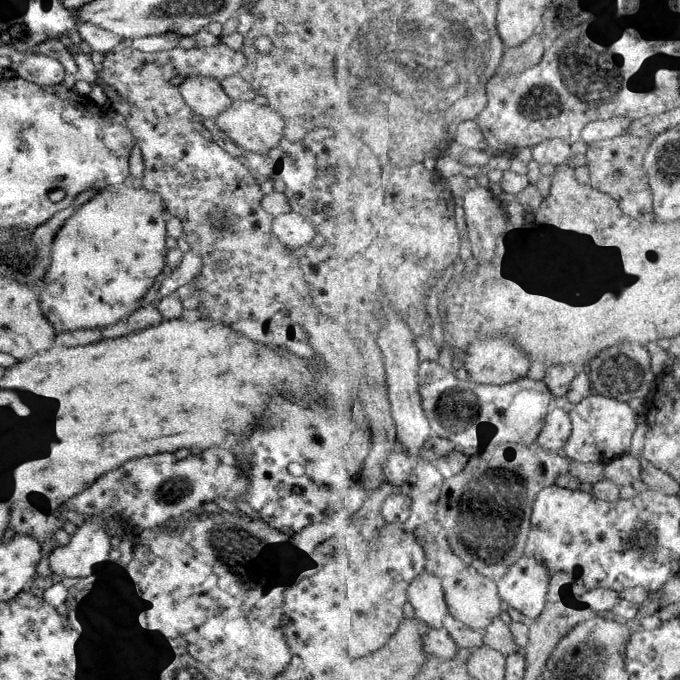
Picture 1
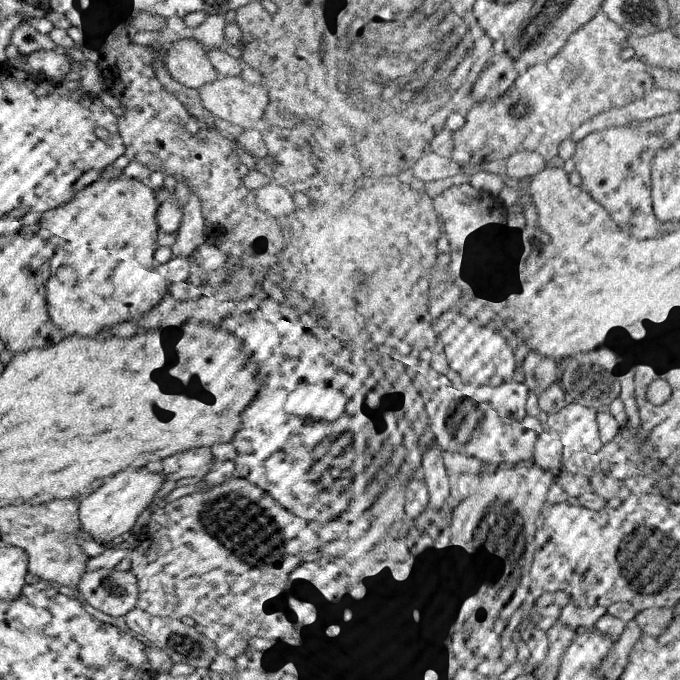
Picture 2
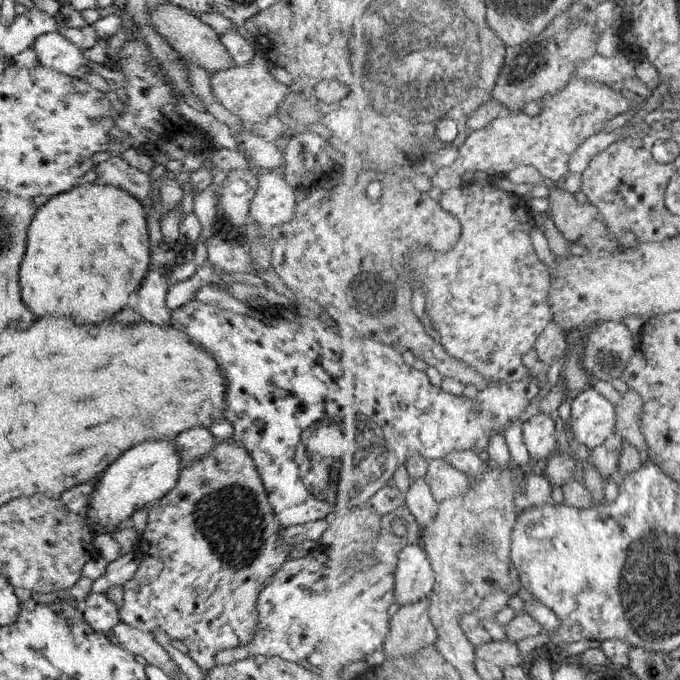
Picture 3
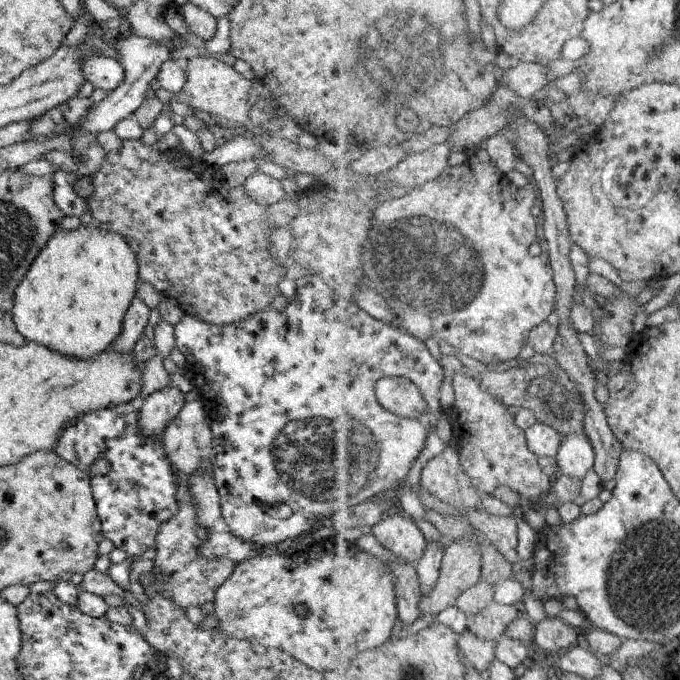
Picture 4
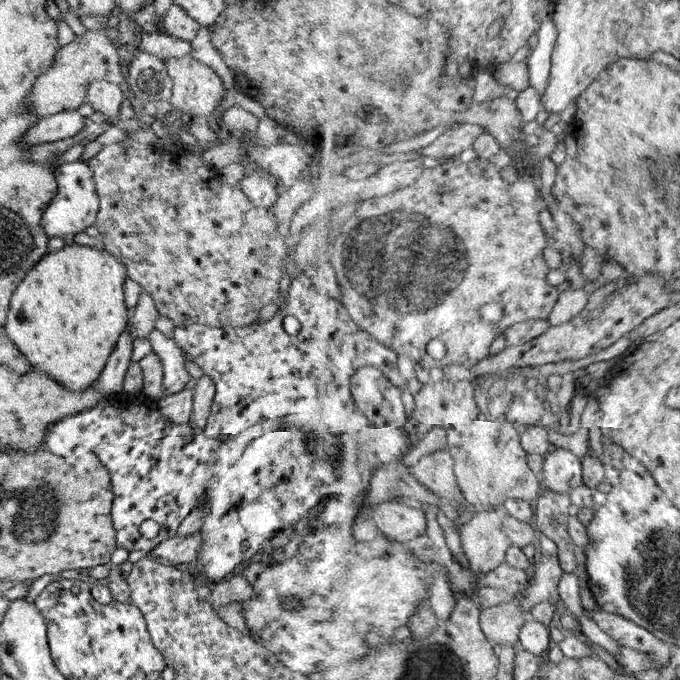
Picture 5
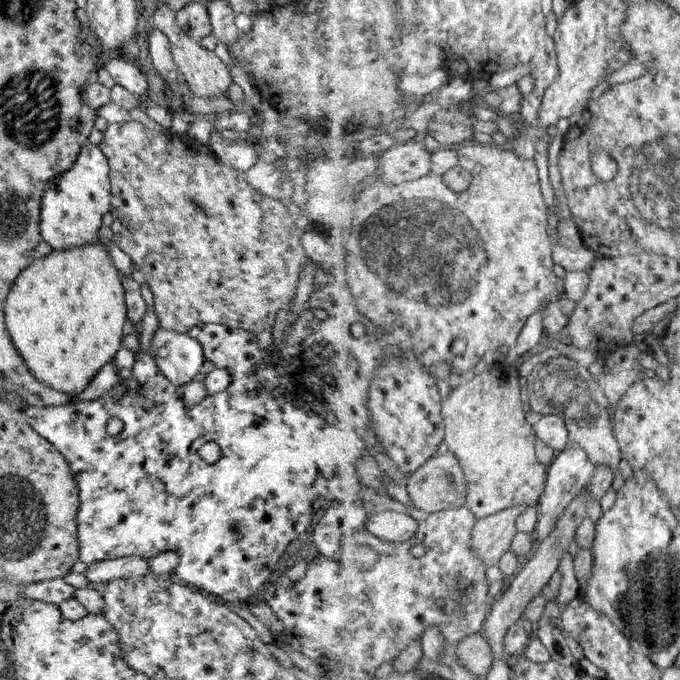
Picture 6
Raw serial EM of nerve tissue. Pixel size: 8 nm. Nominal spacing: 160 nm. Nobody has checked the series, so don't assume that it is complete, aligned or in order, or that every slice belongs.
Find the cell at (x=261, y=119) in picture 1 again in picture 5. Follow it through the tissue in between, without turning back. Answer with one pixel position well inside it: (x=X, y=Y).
(x=195, y=90)

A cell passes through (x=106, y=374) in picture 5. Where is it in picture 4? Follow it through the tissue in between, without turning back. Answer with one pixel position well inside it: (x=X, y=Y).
(x=135, y=319)

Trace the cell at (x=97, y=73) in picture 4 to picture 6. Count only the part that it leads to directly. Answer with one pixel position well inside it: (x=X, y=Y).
(x=123, y=73)

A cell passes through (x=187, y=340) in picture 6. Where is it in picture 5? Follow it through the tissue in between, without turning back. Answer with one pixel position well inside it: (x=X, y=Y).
(x=175, y=379)

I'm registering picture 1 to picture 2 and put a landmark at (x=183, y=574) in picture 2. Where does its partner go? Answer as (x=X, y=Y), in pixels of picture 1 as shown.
(x=178, y=596)

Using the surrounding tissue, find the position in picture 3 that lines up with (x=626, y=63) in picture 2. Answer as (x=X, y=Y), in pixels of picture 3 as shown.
(x=632, y=93)

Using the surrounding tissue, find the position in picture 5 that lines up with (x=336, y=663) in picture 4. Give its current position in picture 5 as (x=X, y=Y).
(x=333, y=660)

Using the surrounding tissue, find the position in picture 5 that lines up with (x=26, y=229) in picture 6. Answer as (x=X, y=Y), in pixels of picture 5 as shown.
(x=20, y=244)

